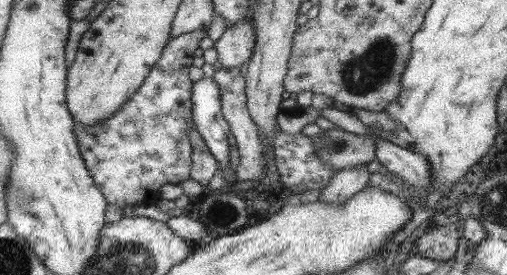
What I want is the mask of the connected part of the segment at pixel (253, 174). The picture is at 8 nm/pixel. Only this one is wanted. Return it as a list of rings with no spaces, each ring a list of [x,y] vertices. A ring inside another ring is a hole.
[[[239,67],[233,69],[221,68],[215,71],[213,77],[215,83],[220,89],[220,98],[222,99],[222,114],[230,125],[230,133],[235,137],[236,146],[239,151],[239,166],[237,167],[236,177],[237,180],[248,180],[257,182],[262,178],[263,170],[265,170],[264,160],[264,143],[260,136],[260,131],[255,125],[255,122],[251,119],[248,112],[246,93],[245,93],[245,78],[241,76],[241,70]]]

